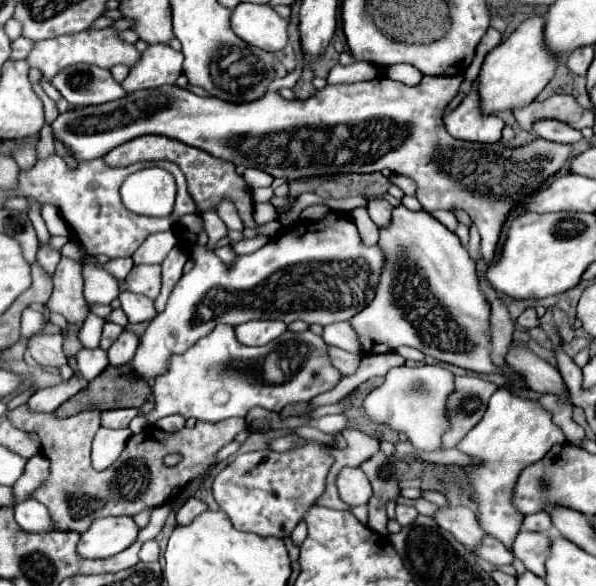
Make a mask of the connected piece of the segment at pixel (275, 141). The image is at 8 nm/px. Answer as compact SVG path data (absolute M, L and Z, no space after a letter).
M456 75L456 77L424 77L420 85L416 87L408 87L404 83L398 83L398 81L392 81L388 77L376 77L372 81L362 81L362 83L352 83L352 85L326 85L324 89L316 91L312 97L304 99L304 101L296 101L296 99L284 99L280 93L268 93L264 95L262 99L258 101L252 101L252 103L226 103L222 99L210 99L210 97L200 97L200 95L194 95L190 93L188 89L182 89L178 85L170 85L170 87L158 87L158 89L142 89L142 91L134 91L134 93L128 93L126 97L118 99L118 101L110 101L110 103L104 103L104 105L96 105L96 107L86 107L82 111L68 111L68 113L62 113L58 115L58 119L52 123L52 131L54 131L54 137L58 137L66 147L74 149L74 155L80 159L80 161L90 161L90 159L98 159L98 157L104 157L110 149L134 139L134 137L140 137L140 135L166 135L166 137L172 137L172 139L178 139L186 145L192 145L192 147L198 147L214 157L220 157L224 161L230 161L234 165L244 165L244 167L254 167L254 169L260 169L260 171L266 171L268 175L272 177L282 177L286 181L294 181L294 179L306 179L306 177L328 177L328 175L338 175L338 173L374 173L374 171L384 171L384 169L390 169L392 173L396 175L406 175L410 177L418 189L416 189L416 199L422 203L422 209L432 213L432 211L438 211L438 209L446 209L446 211L466 211L472 221L476 223L476 227L480 229L480 237L482 237L482 253L484 253L484 261L486 265L494 261L494 255L496 255L496 247L498 247L498 239L500 239L500 231L502 231L502 225L508 217L508 213L518 205L522 203L526 197L530 197L532 193L536 193L552 175L556 175L572 157L574 157L574 147L572 145L564 145L564 143L550 143L546 139L534 139L526 145L520 145L520 147L506 147L504 143L470 143L470 141L458 141L454 139L446 127L444 127L444 121L442 121L442 115L444 115L444 107L452 101L452 97L458 93L460 89L460 83L462 83L462 75Z

